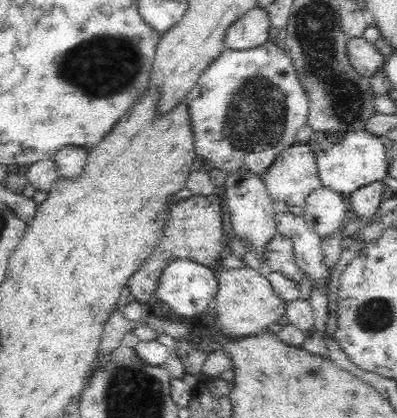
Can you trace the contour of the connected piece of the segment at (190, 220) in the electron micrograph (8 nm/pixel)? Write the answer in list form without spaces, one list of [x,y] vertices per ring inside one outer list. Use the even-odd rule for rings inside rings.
[[[220,191],[207,196],[192,194],[191,197],[172,203],[167,209],[165,228],[158,245],[142,263],[140,269],[130,276],[126,283],[126,293],[131,293],[137,301],[147,306],[150,297],[158,287],[158,279],[164,268],[178,258],[188,258],[198,264],[215,269],[221,262],[226,251],[224,229],[222,229],[222,209]]]

